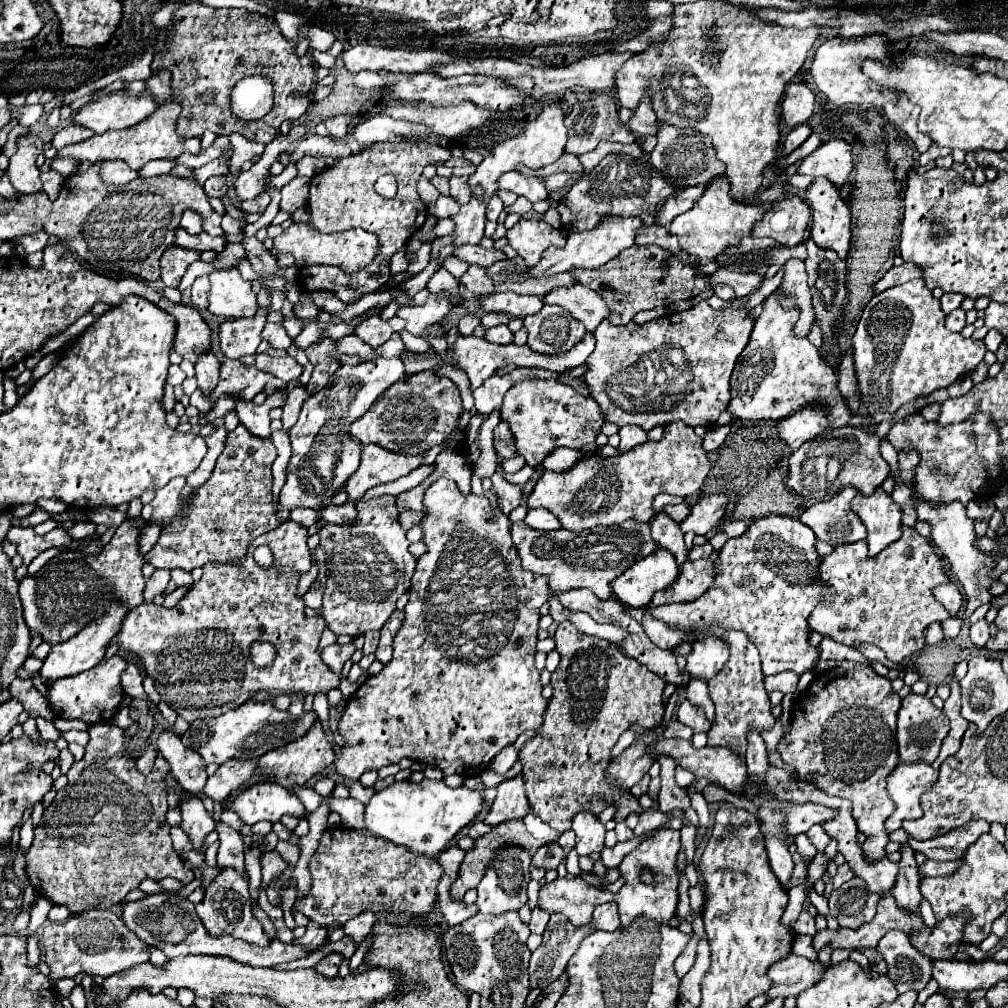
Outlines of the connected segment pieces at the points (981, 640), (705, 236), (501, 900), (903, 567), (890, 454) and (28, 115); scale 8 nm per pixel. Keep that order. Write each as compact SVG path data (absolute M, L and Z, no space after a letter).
M982 618L982 620L978 620L976 624L970 624L970 638L972 638L972 642L976 644L976 646L984 646L986 642L988 642L988 638L990 638L990 630L988 630L988 622L986 622L986 618Z
M718 176L712 180L712 184L706 188L702 198L694 204L692 210L676 216L670 224L670 232L678 236L680 248L694 256L700 264L708 264L716 260L722 252L726 252L730 246L738 246L744 236L752 236L752 228L756 222L764 218L764 214L772 208L772 204L744 204L732 198L730 194L730 182L726 176Z
M506 846L496 850L496 858L490 862L486 876L482 878L482 882L478 884L478 900L476 906L480 912L484 914L492 914L492 916L500 916L506 914L510 910L520 910L526 904L526 886L530 882L530 854L518 846Z
M904 526L902 538L874 558L868 556L866 540L838 546L832 554L820 556L818 570L824 584L822 602L810 614L808 626L850 648L874 644L886 652L888 660L902 662L924 648L924 630L932 622L948 618L944 606L934 598L934 588L950 580L930 540L914 528Z
M885 437L880 441L880 453L884 460L889 463L891 475L896 482L898 479L898 454L897 450L888 442Z
M42 104L25 105L23 107L14 108L8 106L8 109L13 112L21 114L21 118L18 123L22 126L31 127L34 125L42 116L44 107Z

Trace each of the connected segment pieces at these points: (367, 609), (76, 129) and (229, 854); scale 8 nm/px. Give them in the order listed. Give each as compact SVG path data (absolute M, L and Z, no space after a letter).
M378 496L356 502L358 520L352 526L324 524L318 530L320 546L326 552L326 588L324 588L324 620L334 634L360 636L370 630L380 630L396 610L396 600L410 590L410 578L416 570L416 558L408 552L406 530L398 522L394 496Z
M70 124L70 126L62 128L62 130L54 136L52 146L54 146L56 150L62 150L62 148L68 146L68 144L76 144L76 142L88 140L90 136L94 136L92 130L88 130L88 128L80 128L80 126L76 126L76 124Z
M224 822L216 824L216 832L220 836L218 864L222 868L232 866L238 872L244 872L244 842L242 842L242 836Z

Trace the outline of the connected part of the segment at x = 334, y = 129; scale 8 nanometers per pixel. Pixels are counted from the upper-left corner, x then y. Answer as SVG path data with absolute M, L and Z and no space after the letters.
M350 114L334 116L334 118L326 120L326 122L320 122L320 124L316 126L316 134L320 134L320 136L336 136L336 138L340 138L340 136L344 136L344 134L348 132L348 124L350 124L350 120L352 120Z

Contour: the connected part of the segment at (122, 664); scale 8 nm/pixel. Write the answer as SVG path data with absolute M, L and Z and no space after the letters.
M114 654L112 658L108 658L106 662L98 664L96 668L92 668L88 672L46 682L46 688L48 688L46 698L48 698L50 708L56 712L58 718L66 718L66 720L80 718L88 724L112 720L112 716L120 708L120 702L124 700L124 692L120 686L120 676L122 676L124 668L126 668L126 660L118 654Z

